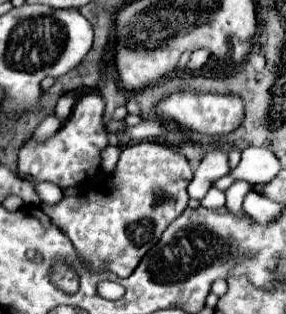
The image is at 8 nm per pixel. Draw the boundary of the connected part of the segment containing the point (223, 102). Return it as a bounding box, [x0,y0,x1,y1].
[155,93,243,135]

